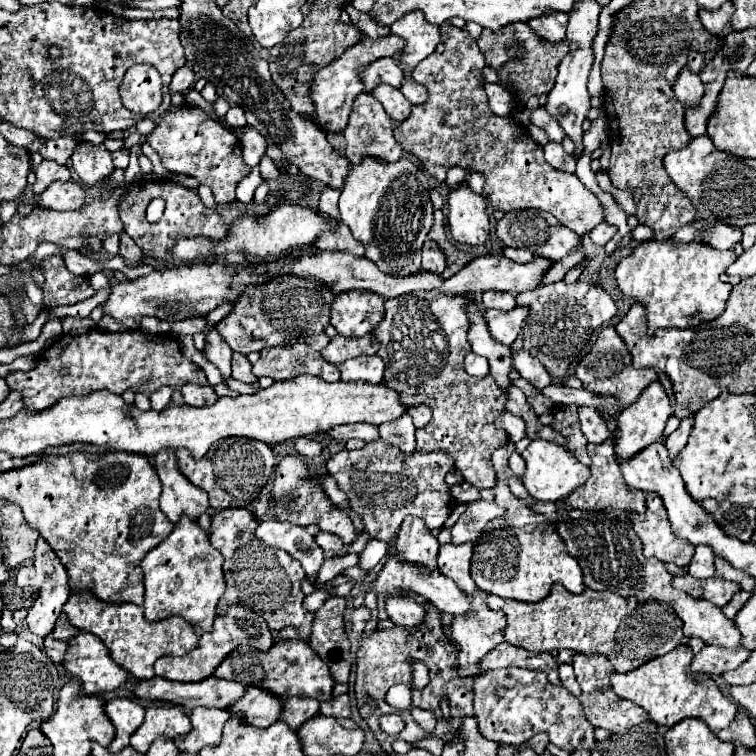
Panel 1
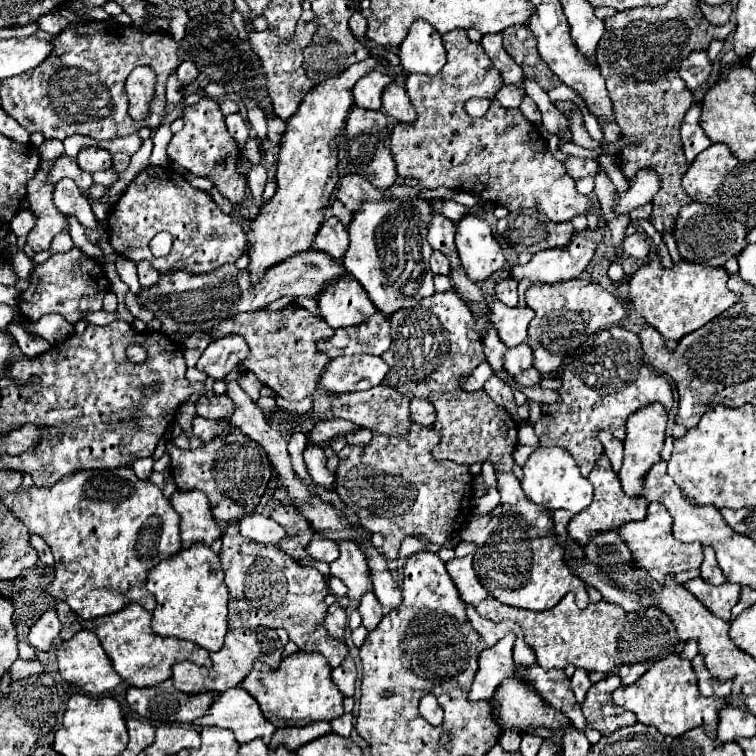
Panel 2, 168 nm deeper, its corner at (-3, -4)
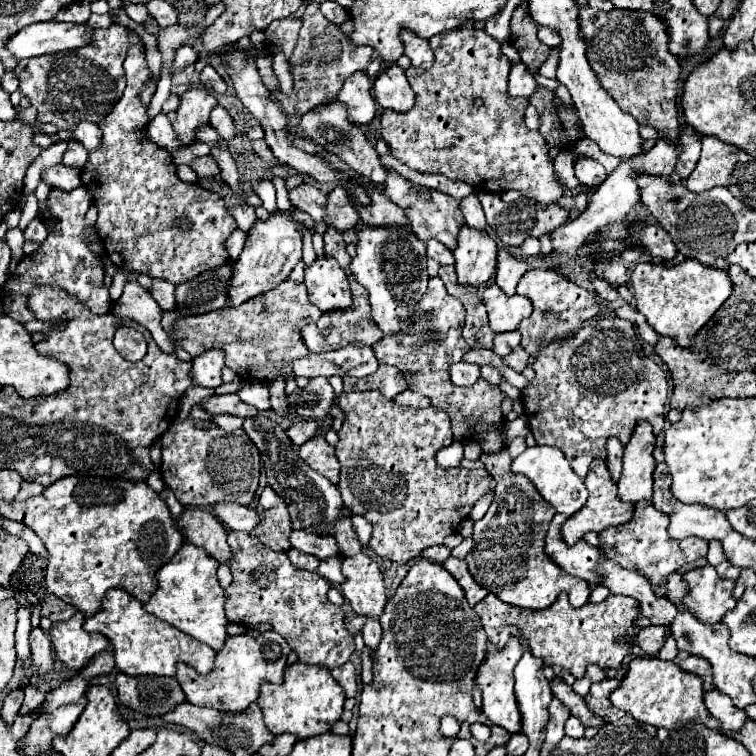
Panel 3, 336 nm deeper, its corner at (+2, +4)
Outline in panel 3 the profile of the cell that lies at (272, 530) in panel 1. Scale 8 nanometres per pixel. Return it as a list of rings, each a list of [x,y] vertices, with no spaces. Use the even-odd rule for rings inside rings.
[[[216,504],[214,516],[220,518],[220,522],[228,530],[240,530],[240,532],[250,532],[260,522],[260,516],[256,510],[252,510],[250,506],[238,506],[238,504]]]

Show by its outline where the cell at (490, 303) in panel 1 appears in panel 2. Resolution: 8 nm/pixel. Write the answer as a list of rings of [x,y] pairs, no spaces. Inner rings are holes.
[[[505,278],[505,280],[497,282],[495,292],[497,292],[497,300],[501,300],[503,304],[517,306],[517,280]]]

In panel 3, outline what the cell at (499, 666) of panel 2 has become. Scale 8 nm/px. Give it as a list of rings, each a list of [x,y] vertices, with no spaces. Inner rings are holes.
[[[510,636],[506,646],[498,652],[492,652],[484,658],[484,662],[480,664],[478,672],[476,672],[476,688],[482,692],[482,712],[486,714],[486,718],[492,724],[498,724],[502,728],[506,728],[510,734],[520,732],[520,712],[516,708],[516,698],[514,698],[514,676],[512,670],[518,664],[520,656],[522,656],[522,644]]]

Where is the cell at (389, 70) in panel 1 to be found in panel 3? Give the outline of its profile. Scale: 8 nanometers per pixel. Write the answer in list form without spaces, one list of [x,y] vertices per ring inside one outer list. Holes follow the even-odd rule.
[[[364,70],[348,76],[348,80],[344,82],[344,86],[340,90],[338,100],[348,104],[348,118],[354,124],[368,124],[376,114],[372,82]]]

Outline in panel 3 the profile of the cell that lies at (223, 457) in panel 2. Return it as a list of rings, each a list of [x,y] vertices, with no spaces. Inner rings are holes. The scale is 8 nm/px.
[[[186,420],[174,424],[160,442],[160,474],[182,506],[196,504],[212,508],[222,502],[248,506],[252,502],[260,476],[260,452],[242,428],[224,432],[208,420]]]

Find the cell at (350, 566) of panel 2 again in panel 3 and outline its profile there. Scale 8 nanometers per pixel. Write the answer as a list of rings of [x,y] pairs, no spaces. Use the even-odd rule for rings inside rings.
[[[360,554],[354,558],[342,558],[342,574],[346,580],[340,584],[340,590],[352,610],[362,616],[378,618],[386,604],[380,566],[372,564],[368,554]]]

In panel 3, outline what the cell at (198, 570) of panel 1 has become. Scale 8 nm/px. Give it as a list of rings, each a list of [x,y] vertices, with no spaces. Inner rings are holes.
[[[182,544],[182,548],[172,556],[168,564],[164,564],[158,572],[158,590],[152,594],[150,602],[144,604],[144,610],[160,618],[162,622],[168,622],[176,626],[178,630],[186,632],[188,636],[196,638],[198,642],[208,644],[214,650],[220,650],[226,640],[226,616],[224,616],[224,590],[218,584],[216,570],[218,560],[208,556],[204,548]]]

